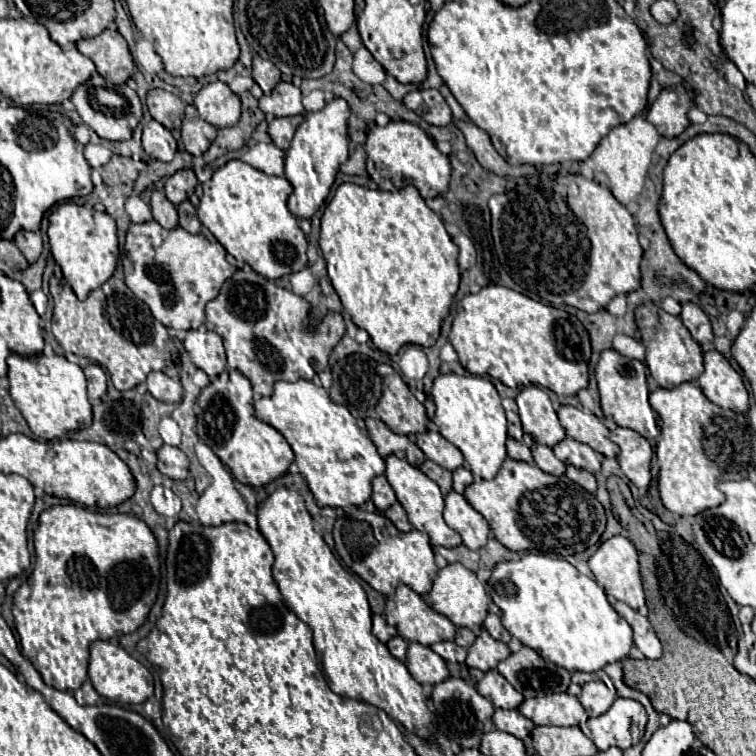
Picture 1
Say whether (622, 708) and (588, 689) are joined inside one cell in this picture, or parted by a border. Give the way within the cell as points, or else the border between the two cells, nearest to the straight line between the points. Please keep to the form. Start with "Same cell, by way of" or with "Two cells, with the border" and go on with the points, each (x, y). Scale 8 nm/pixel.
Two cells, with the border (587, 717), (601, 716), (602, 714), (604, 714), (604, 712), (609, 711), (610, 706), (614, 704), (614, 702), (617, 700), (617, 697)

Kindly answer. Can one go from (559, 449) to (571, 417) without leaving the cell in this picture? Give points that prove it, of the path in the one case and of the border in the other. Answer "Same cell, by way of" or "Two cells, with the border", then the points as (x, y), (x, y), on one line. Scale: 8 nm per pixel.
Two cells, with the border (567, 437), (587, 444), (592, 450), (599, 452), (602, 457)

